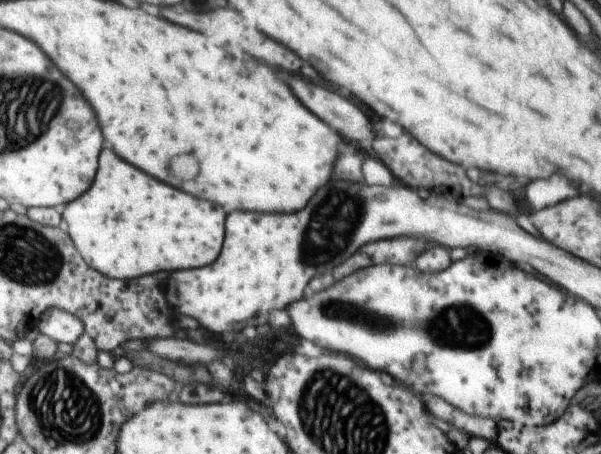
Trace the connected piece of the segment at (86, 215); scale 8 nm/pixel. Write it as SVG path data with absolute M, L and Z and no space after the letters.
M103 150L99 176L91 188L63 210L63 223L79 254L89 268L95 268L111 278L141 278L157 272L173 272L183 268L199 268L215 262L225 242L225 210L219 204L199 200L177 190L133 164L121 160L113 150Z

